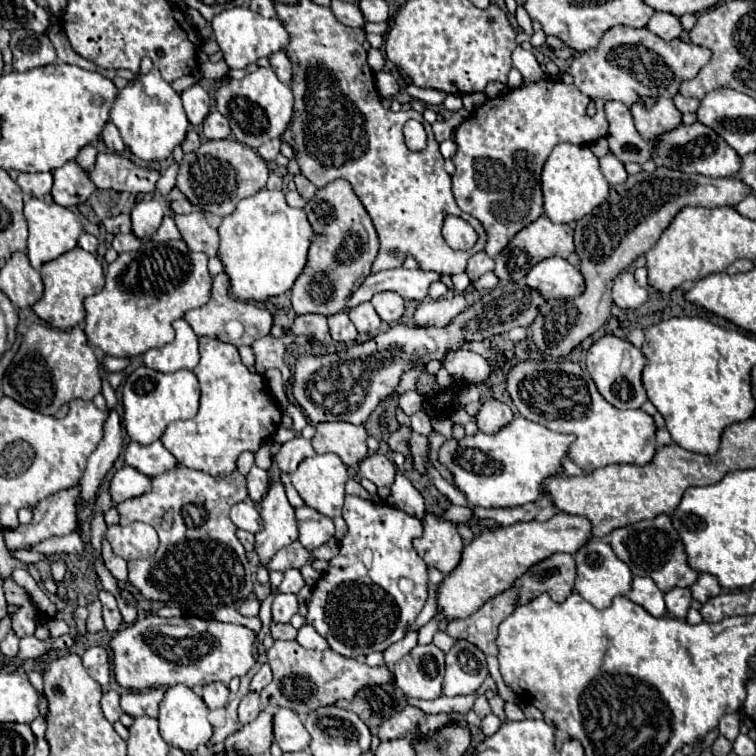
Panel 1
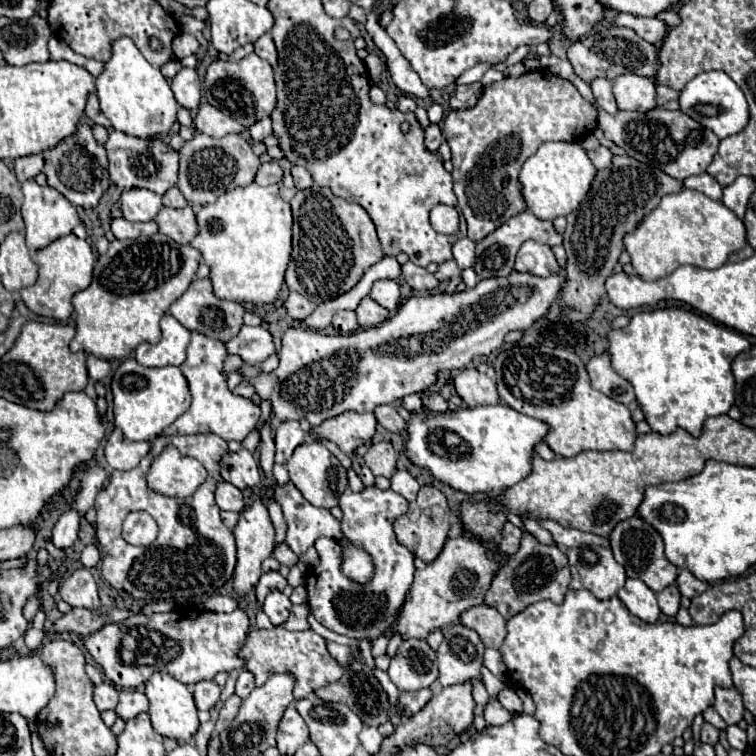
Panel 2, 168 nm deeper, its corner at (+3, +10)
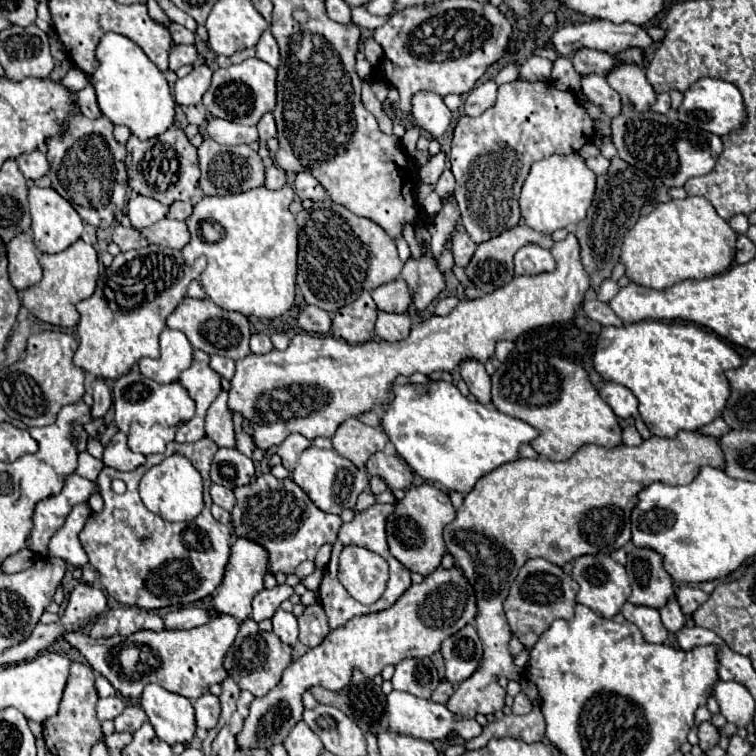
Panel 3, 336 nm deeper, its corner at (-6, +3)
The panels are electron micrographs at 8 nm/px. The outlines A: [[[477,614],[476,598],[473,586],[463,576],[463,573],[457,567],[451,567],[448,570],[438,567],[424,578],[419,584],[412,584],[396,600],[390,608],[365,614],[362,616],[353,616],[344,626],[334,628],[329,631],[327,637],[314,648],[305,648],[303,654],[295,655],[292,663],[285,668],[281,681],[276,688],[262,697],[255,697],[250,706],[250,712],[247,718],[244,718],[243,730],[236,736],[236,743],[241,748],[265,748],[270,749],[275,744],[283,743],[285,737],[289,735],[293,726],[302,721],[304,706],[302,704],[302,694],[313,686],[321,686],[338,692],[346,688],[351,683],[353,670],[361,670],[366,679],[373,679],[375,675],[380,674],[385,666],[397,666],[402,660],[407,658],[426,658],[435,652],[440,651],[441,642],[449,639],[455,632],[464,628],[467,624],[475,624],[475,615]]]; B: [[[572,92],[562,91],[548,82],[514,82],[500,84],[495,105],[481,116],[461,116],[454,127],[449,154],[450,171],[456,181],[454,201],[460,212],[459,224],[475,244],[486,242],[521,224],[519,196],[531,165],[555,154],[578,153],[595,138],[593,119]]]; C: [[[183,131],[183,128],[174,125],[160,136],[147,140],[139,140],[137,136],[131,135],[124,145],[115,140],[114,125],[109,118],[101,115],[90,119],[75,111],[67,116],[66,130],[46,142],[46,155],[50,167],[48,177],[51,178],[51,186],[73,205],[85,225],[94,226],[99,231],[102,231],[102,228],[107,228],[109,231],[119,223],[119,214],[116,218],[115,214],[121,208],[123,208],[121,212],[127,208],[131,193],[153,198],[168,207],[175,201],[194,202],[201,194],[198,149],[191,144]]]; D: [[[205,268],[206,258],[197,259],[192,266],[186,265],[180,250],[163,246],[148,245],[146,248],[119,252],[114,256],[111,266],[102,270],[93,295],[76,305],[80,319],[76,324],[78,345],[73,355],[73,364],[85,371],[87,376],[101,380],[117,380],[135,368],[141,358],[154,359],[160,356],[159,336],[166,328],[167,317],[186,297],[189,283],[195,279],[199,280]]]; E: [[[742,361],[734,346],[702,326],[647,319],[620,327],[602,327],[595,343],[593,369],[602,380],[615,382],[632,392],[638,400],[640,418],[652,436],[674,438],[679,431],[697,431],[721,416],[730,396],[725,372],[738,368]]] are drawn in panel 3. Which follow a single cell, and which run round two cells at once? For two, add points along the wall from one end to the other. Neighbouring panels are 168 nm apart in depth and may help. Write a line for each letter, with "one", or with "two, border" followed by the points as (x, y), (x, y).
A: one
B: one
C: two, border (126, 145), (124, 163), (127, 184), (131, 192)
D: one
E: one

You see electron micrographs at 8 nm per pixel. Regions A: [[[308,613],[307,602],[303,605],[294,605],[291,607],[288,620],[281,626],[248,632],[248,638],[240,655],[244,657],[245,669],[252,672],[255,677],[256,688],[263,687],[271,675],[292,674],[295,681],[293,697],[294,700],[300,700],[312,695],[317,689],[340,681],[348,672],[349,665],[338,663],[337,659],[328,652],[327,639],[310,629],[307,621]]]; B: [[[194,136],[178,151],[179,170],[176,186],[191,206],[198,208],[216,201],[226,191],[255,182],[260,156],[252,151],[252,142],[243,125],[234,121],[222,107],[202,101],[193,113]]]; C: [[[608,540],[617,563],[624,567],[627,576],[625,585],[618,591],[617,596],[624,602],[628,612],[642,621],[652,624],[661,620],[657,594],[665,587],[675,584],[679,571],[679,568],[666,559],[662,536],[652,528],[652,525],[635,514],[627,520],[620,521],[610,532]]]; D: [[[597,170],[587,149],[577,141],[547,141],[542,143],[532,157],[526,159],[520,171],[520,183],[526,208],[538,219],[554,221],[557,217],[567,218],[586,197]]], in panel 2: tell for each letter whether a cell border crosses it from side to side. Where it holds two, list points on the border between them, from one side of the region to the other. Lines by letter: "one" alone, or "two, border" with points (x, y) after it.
A: two, border (280, 626), (288, 630), (309, 628)
B: two, border (195, 132), (203, 132), (214, 137), (224, 136), (233, 132), (245, 133)
C: two, border (627, 578), (640, 578), (657, 593)
D: one

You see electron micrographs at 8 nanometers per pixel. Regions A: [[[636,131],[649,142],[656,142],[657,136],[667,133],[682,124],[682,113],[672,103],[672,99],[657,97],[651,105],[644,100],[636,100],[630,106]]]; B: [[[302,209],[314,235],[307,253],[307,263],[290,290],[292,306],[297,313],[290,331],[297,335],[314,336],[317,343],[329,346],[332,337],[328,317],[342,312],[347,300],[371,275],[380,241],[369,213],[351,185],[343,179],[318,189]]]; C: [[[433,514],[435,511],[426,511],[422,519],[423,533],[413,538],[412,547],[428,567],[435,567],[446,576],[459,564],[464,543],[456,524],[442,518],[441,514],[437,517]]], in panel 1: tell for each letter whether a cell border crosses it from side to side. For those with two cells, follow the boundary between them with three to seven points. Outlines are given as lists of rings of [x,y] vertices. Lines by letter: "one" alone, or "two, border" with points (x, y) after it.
A: one
B: two, border (297, 315), (313, 312), (324, 314), (327, 317)
C: one

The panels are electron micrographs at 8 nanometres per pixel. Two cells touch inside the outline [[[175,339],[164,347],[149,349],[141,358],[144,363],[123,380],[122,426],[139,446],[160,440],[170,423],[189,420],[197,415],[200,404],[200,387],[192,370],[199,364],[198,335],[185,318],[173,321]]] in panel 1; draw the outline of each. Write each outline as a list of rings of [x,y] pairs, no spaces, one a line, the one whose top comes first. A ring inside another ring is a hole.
[[[185,318],[173,321],[175,339],[164,347],[149,349],[141,358],[142,362],[159,373],[192,371],[199,364],[198,335],[194,333]]]
[[[143,364],[128,374],[123,383],[122,426],[131,441],[139,443],[139,446],[160,440],[170,423],[192,419],[199,410],[200,387],[192,371],[159,373]]]

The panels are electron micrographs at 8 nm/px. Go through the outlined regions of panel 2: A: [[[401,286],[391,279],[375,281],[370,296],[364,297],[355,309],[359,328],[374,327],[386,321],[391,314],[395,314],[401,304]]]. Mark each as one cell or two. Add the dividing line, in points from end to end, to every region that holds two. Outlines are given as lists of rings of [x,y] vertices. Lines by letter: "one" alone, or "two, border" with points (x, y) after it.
A: two, border (369, 296), (380, 304), (391, 313)

